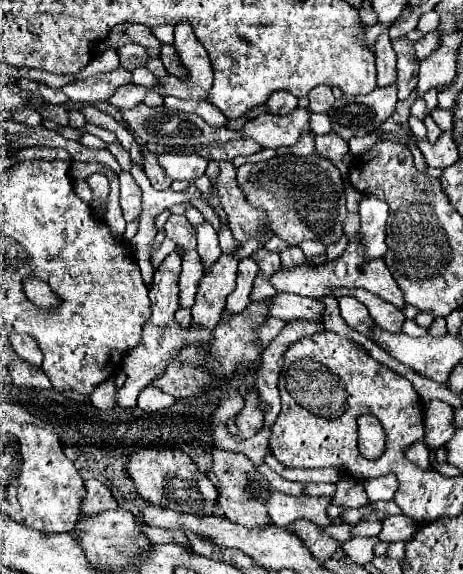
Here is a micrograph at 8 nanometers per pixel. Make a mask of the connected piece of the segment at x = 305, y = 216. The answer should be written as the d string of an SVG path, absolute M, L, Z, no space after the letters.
M318 153L306 157L278 155L264 163L242 165L236 179L246 199L254 207L260 207L268 213L268 219L272 221L272 231L290 247L296 247L306 239L332 245L344 235L344 185L338 167L330 159Z

